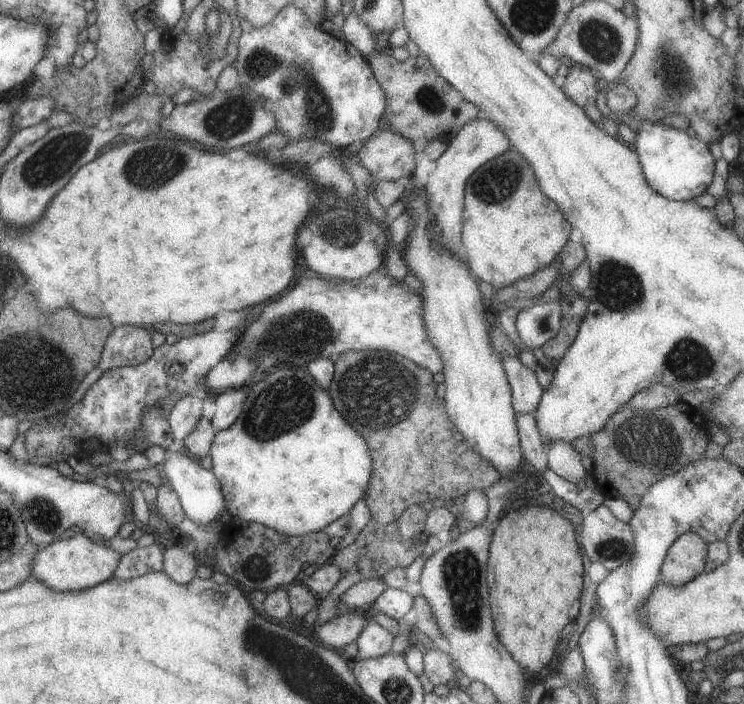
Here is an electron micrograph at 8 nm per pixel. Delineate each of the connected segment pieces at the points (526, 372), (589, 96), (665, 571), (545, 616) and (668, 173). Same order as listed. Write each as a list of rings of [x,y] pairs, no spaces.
[[[503,354],[501,364],[511,390],[511,406],[515,413],[532,413],[543,394],[533,371],[526,368],[516,356]]]
[[[573,63],[573,66],[569,67],[567,76],[559,83],[559,87],[573,104],[583,109],[585,116],[594,125],[605,131],[601,122],[603,116],[595,106],[599,90],[596,88],[596,78],[589,71],[589,66]]]
[[[693,531],[680,534],[666,550],[660,565],[660,580],[667,586],[681,586],[703,573],[707,545]]]
[[[523,506],[507,512],[494,525],[488,548],[487,584],[497,584],[491,590],[491,616],[499,642],[525,670],[530,681],[541,678],[555,646],[561,636],[561,628],[569,622],[569,606],[579,598],[581,592],[581,552],[573,538],[571,524],[549,507]]]
[[[643,120],[639,130],[635,132],[635,144],[631,145],[645,180],[649,186],[672,201],[693,200],[705,191],[711,178],[715,160],[709,152],[709,147],[691,132],[682,132],[660,122]]]

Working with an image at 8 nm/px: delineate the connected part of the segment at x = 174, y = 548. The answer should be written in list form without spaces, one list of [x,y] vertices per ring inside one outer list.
[[[173,544],[163,552],[162,571],[177,584],[187,584],[195,577],[197,565],[191,549]]]

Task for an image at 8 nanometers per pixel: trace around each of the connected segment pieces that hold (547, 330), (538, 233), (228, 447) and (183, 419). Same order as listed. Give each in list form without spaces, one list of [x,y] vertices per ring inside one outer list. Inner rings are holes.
[[[559,302],[537,303],[530,308],[519,311],[515,317],[518,338],[529,350],[538,348],[551,340],[560,325]],[[549,312],[559,312],[559,316],[549,316]]]
[[[513,148],[478,166],[465,182],[461,214],[461,242],[465,260],[477,279],[495,289],[531,276],[537,269],[551,264],[568,241],[571,228],[557,204],[539,190],[531,166]]]
[[[281,366],[275,372],[267,374],[263,380],[255,382],[245,396],[243,408],[239,416],[233,421],[231,426],[218,430],[213,436],[211,446],[209,448],[209,458],[211,458],[211,474],[217,478],[220,491],[223,495],[224,509],[231,516],[237,518],[238,521],[259,523],[271,530],[275,530],[279,534],[288,537],[303,536],[312,532],[322,531],[325,526],[331,524],[333,520],[337,520],[343,514],[347,514],[353,508],[353,504],[363,497],[367,486],[369,486],[369,476],[371,476],[371,458],[369,458],[369,450],[364,438],[361,438],[343,418],[341,414],[331,406],[329,396],[323,392],[321,386],[315,384],[315,380],[307,374],[305,368],[295,368],[295,366]]]
[[[185,395],[171,408],[168,423],[176,444],[181,442],[189,432],[193,432],[193,427],[201,417],[202,404],[203,399]]]

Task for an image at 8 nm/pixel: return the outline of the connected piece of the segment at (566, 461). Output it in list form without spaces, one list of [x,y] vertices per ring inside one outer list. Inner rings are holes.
[[[553,440],[546,445],[546,450],[548,468],[563,480],[571,484],[578,484],[585,474],[587,475],[588,472],[581,463],[581,455],[570,443]]]

